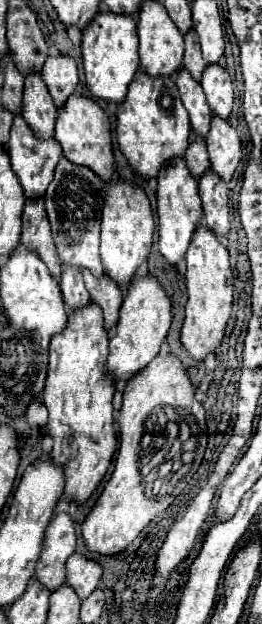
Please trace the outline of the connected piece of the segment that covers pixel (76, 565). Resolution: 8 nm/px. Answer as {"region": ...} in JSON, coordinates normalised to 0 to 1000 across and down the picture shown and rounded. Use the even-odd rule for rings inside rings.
{"region":[[[275,888],[252,901],[252,936],[282,942],[305,962],[328,962],[389,926],[389,910],[374,901],[328,897],[305,888]]]}

